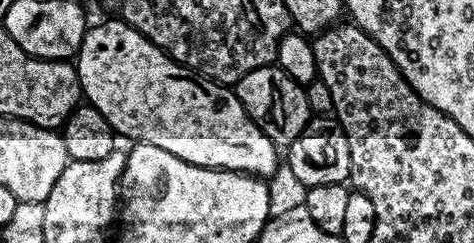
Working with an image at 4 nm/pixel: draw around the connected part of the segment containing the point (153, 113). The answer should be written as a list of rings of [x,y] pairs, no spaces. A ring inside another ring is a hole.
[[[118,18],[115,19],[109,20],[108,23],[99,23],[96,27],[95,24],[88,26],[87,32],[83,34],[83,40],[79,46],[77,68],[82,98],[90,106],[99,110],[101,117],[105,117],[105,121],[109,121],[109,125],[116,133],[120,136],[128,135],[131,141],[157,145],[161,149],[165,149],[169,153],[173,153],[177,157],[181,157],[198,167],[218,167],[220,171],[239,171],[243,175],[254,175],[256,177],[268,177],[267,175],[273,174],[278,167],[281,167],[280,148],[269,137],[265,137],[265,133],[251,120],[249,113],[245,113],[241,101],[236,97],[234,90],[230,86],[214,83],[213,80],[206,79],[204,75],[200,75],[198,71],[192,71],[191,68],[183,66],[182,63],[176,63],[160,47],[153,46],[140,31],[133,29],[128,23],[122,22]]]

